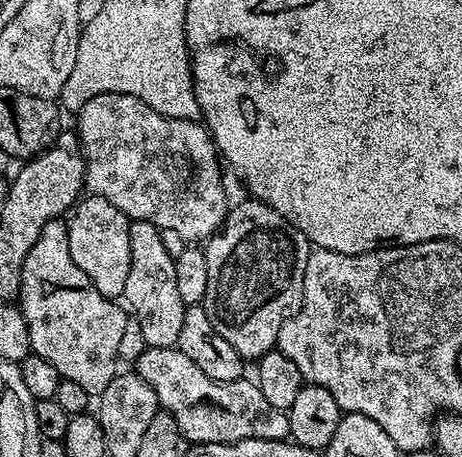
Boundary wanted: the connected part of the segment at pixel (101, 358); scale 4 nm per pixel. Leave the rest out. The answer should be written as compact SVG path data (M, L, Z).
M58 218L45 225L41 237L37 237L37 245L33 245L29 257L25 257L17 300L29 329L34 355L45 357L45 361L57 369L60 379L81 385L87 395L99 396L109 389L109 381L113 381L117 373L115 363L120 362L119 346L129 315L119 305L116 300L101 297L93 281L77 269L69 253L66 222Z

